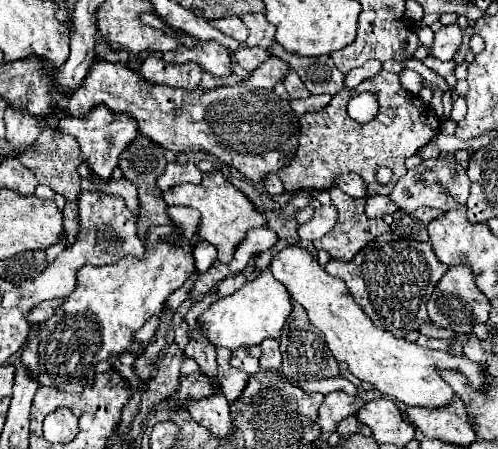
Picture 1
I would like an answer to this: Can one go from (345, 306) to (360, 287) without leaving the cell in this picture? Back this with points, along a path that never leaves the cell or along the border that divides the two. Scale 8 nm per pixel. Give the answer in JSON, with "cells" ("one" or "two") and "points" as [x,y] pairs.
{"cells":"two","points":[[325,266],[328,274],[344,280],[354,300],[362,307],[368,318],[372,320],[374,326],[391,332],[396,338],[406,337]]}

